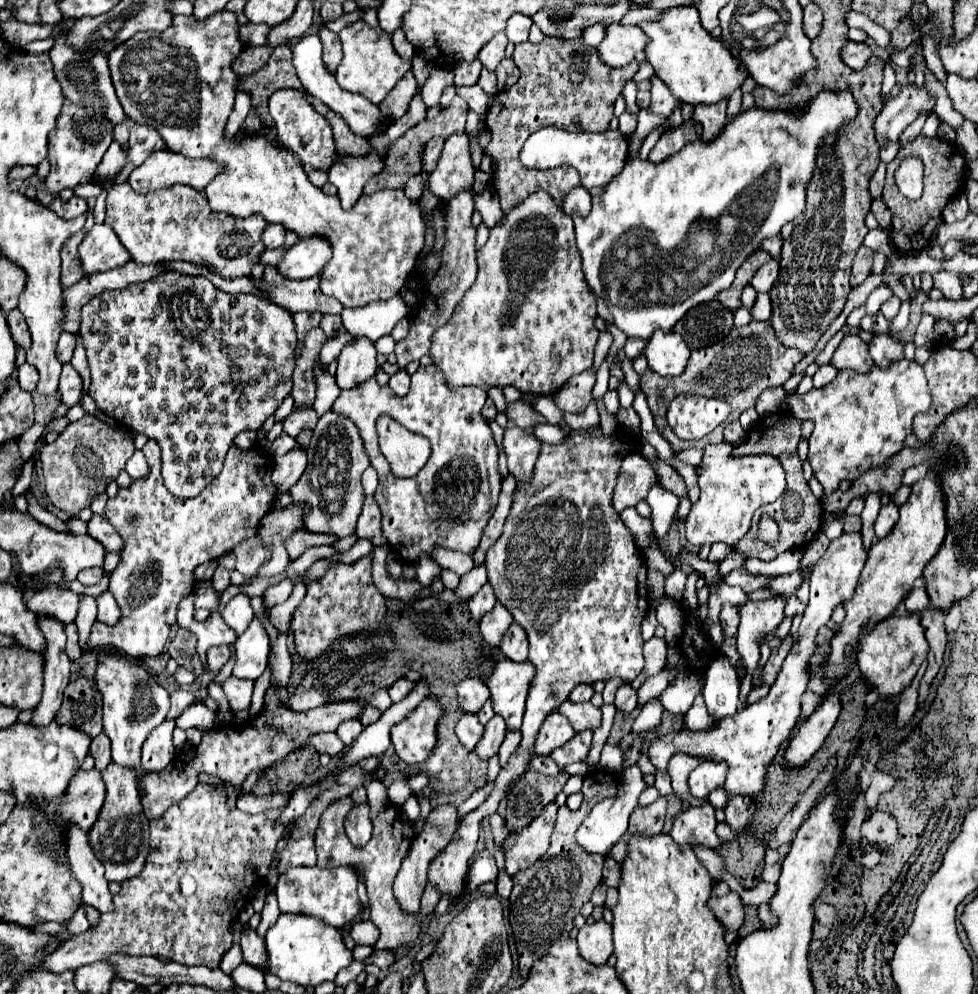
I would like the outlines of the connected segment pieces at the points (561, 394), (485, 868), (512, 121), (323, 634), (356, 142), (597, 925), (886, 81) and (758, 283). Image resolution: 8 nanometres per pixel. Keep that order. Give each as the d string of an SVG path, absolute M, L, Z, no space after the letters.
M593 368L569 378L561 390L553 396L555 404L563 412L583 412L585 406L591 400L591 388L595 384L595 372Z
M487 850L477 852L473 858L473 864L469 868L469 874L467 874L467 892L485 884L485 882L495 880L497 872L499 872L499 868L497 868L493 856Z
M549 38L539 44L517 44L513 60L521 70L521 78L509 90L493 96L485 118L487 130L491 130L491 142L485 148L485 154L489 154L495 162L493 186L501 198L503 212L509 212L537 190L549 190L549 184L537 176L537 170L525 170L519 164L517 144L523 144L531 132L543 126L590 133L605 132L613 118L613 102L639 68L637 60L623 68L609 68L601 64L595 48L585 48L579 40Z
M363 556L353 564L333 562L325 576L307 582L305 600L295 608L291 616L291 632L295 636L297 656L313 662L327 654L335 640L363 630L377 630L387 618L387 598L375 588L371 580L371 556Z
M311 98L311 100L313 100L313 106L317 108L317 112L325 114L327 120L331 122L333 136L337 140L337 154L361 154L361 152L367 152L369 150L369 142L365 138L353 134L351 128L347 126L347 122L341 116L337 116L335 112L331 112L319 100L315 100L315 98Z
M605 920L593 922L593 924L585 924L579 934L577 934L577 944L579 944L579 952L581 956L595 964L607 964L609 956L613 954L613 942L611 942L611 924L607 924Z
M885 62L884 67L884 77L881 89L881 100L882 102L887 102L889 98L889 92L892 90L893 86L896 84L896 76L893 68L888 62Z
M771 258L767 264L763 264L757 274L751 280L751 286L755 286L757 292L769 292L779 276L779 260Z

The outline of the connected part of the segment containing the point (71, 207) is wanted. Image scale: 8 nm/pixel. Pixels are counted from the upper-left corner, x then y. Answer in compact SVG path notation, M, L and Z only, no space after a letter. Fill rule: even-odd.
M73 196L71 200L61 200L61 198L55 198L51 204L49 204L49 208L57 214L57 216L61 216L63 220L73 220L73 218L77 218L77 216L81 216L81 214L85 214L87 212L87 202L85 202L85 198L77 198L77 196Z

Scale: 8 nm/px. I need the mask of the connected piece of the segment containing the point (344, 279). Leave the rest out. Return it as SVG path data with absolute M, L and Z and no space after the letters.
M221 10L205 20L197 20L193 16L177 16L173 26L185 34L185 48L189 48L189 56L193 56L193 66L197 66L197 84L201 84L201 108L197 108L197 124L179 122L179 124L165 126L165 124L157 124L157 120L145 120L145 116L141 120L141 112L137 112L137 104L129 100L129 92L125 92L125 80L121 80L121 60L125 60L125 52L129 52L129 44L133 44L133 38L129 38L125 44L109 52L109 68L113 76L113 86L117 90L117 96L119 96L119 102L125 114L133 122L147 124L149 128L157 130L169 150L181 152L185 156L201 156L201 158L213 160L219 166L223 166L223 172L219 172L203 190L211 210L225 212L231 216L241 216L241 218L245 218L247 214L261 214L267 222L281 222L287 226L287 230L295 230L303 238L309 238L313 234L329 238L333 246L333 258L321 272L323 294L337 298L345 308L359 308L359 306L367 306L373 300L389 300L391 296L395 296L403 288L405 278L413 270L415 260L425 244L425 222L421 218L419 204L409 200L405 196L405 190L379 190L371 196L361 196L351 210L343 210L337 196L323 194L321 188L313 186L307 180L307 174L297 164L297 158L293 156L293 152L271 142L265 134L235 134L233 138L227 138L225 126L227 126L229 114L233 112L233 100L235 100L239 78L241 78L231 66L241 54L241 50L245 48L239 38L237 16L229 10Z

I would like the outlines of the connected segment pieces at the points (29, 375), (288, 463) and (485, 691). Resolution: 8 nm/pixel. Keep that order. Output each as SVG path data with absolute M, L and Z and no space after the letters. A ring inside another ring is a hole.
M27 362L21 364L17 378L19 378L19 386L23 390L27 390L27 392L35 390L35 386L37 386L37 370L31 364L27 364Z
M293 448L285 456L277 456L273 470L273 484L277 484L277 490L287 492L305 472L305 466L307 466L307 452L303 448Z
M465 678L457 686L457 696L461 708L469 714L475 714L489 698L489 688L481 678Z

